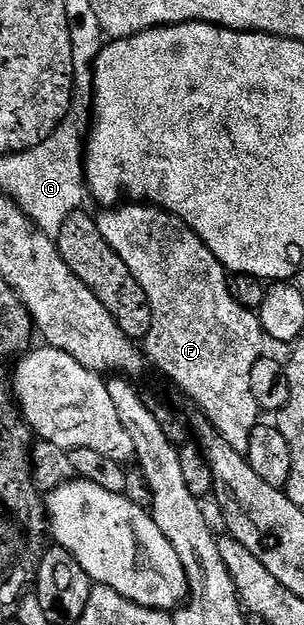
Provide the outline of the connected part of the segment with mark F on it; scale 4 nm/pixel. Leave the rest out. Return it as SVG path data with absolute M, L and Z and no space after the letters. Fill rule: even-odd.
M121 204L116 208L102 209L100 213L96 219L103 240L107 240L119 260L127 264L131 276L140 282L151 304L151 328L143 339L148 361L152 365L154 362L201 409L198 411L208 418L231 448L245 451L251 432L259 424L259 409L251 394L250 379L251 368L263 354L260 317L252 310L243 309L234 300L229 291L230 275L225 267L182 218L152 204Z

